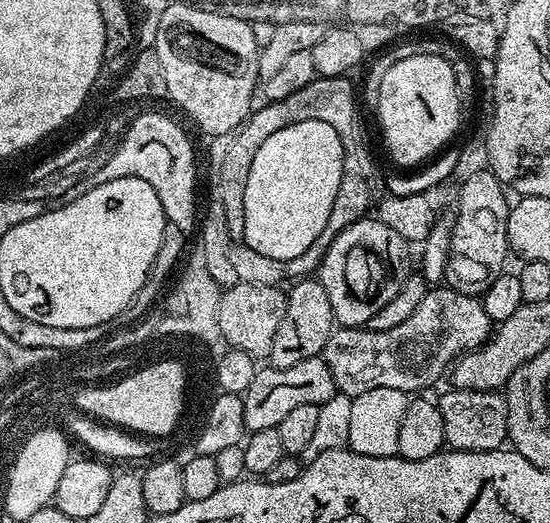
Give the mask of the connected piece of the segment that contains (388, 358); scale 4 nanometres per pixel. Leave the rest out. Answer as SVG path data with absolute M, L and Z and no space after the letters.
M432 286L425 291L422 302L418 302L414 314L406 318L391 330L374 330L367 326L359 328L337 327L326 342L322 353L330 374L334 374L337 393L350 397L366 394L366 390L402 390L416 394L419 388L428 388L440 380L440 375L447 373L453 363L466 352L481 348L494 331L494 322L484 312L483 303L477 297L467 296L447 286Z

